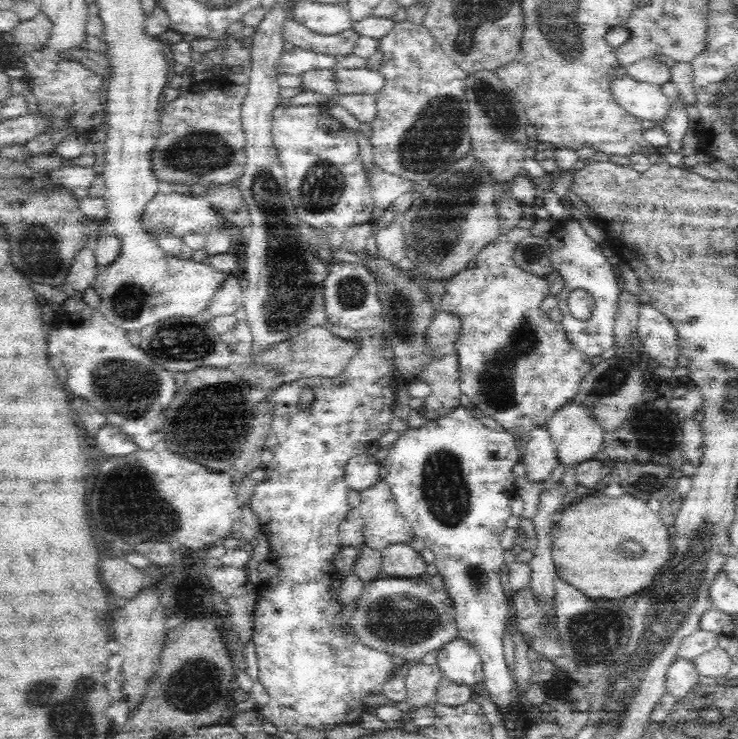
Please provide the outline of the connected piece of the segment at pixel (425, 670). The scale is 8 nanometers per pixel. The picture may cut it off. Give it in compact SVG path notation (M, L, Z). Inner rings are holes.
M412 663L408 666L406 676L406 704L411 710L417 707L436 703L438 683L443 674L437 665L427 666L422 663Z

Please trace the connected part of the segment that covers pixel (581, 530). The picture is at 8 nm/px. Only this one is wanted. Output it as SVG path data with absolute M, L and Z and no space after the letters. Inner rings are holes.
M576 491L556 519L551 553L557 575L568 584L574 584L583 596L612 600L643 593L649 589L646 586L656 582L654 576L670 564L672 533L668 534L664 521L636 496L623 494L612 498L602 493L580 497ZM620 544L640 555L622 556Z

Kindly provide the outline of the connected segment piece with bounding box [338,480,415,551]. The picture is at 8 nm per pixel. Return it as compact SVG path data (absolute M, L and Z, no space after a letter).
M379 480L370 488L359 492L361 501L357 508L351 508L339 526L341 545L360 548L366 544L381 551L391 544L410 544L415 537L408 521L398 512L394 495L386 482Z

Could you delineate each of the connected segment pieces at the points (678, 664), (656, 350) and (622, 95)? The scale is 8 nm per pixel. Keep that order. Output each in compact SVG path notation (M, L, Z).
M686 660L674 661L665 674L665 692L677 701L682 700L698 683L699 674L694 662Z
M642 304L639 308L639 317L637 322L637 336L639 353L646 356L649 361L671 368L678 366L677 358L680 356L680 347L678 342L678 333L669 323L669 320L658 312L651 304Z
M626 74L617 79L614 77L611 88L615 102L624 108L628 115L646 125L661 124L671 110L670 101L657 84L634 80Z

